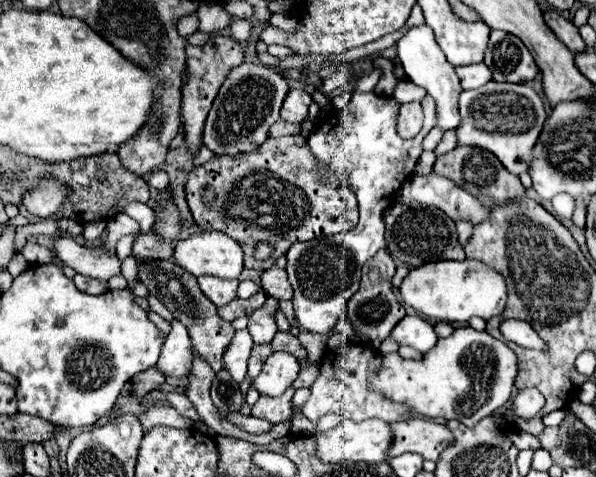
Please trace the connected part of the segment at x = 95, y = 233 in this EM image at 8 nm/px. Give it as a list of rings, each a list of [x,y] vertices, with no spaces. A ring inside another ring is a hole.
[[[98,219],[98,221],[90,221],[88,225],[84,225],[84,239],[98,239],[102,235],[106,227],[106,221],[104,219]]]

